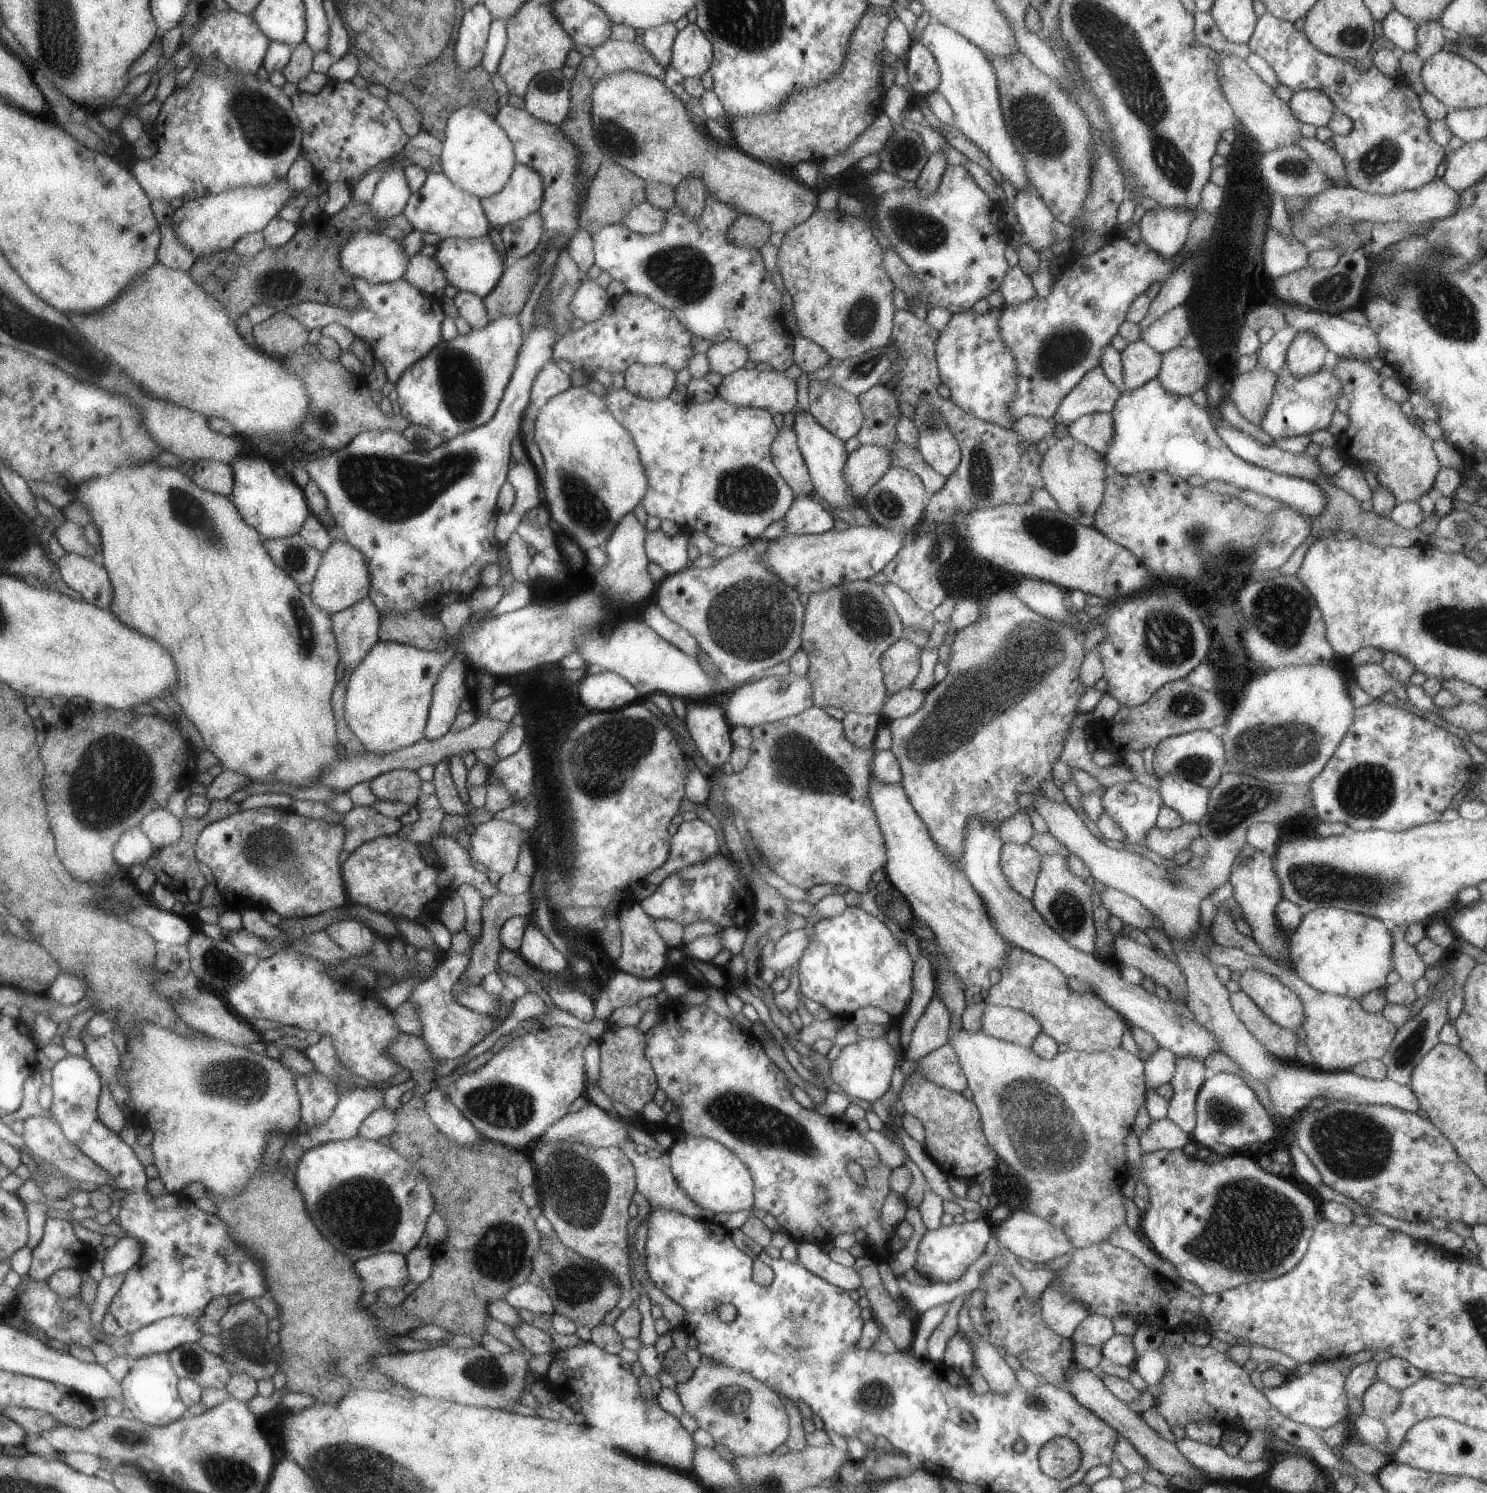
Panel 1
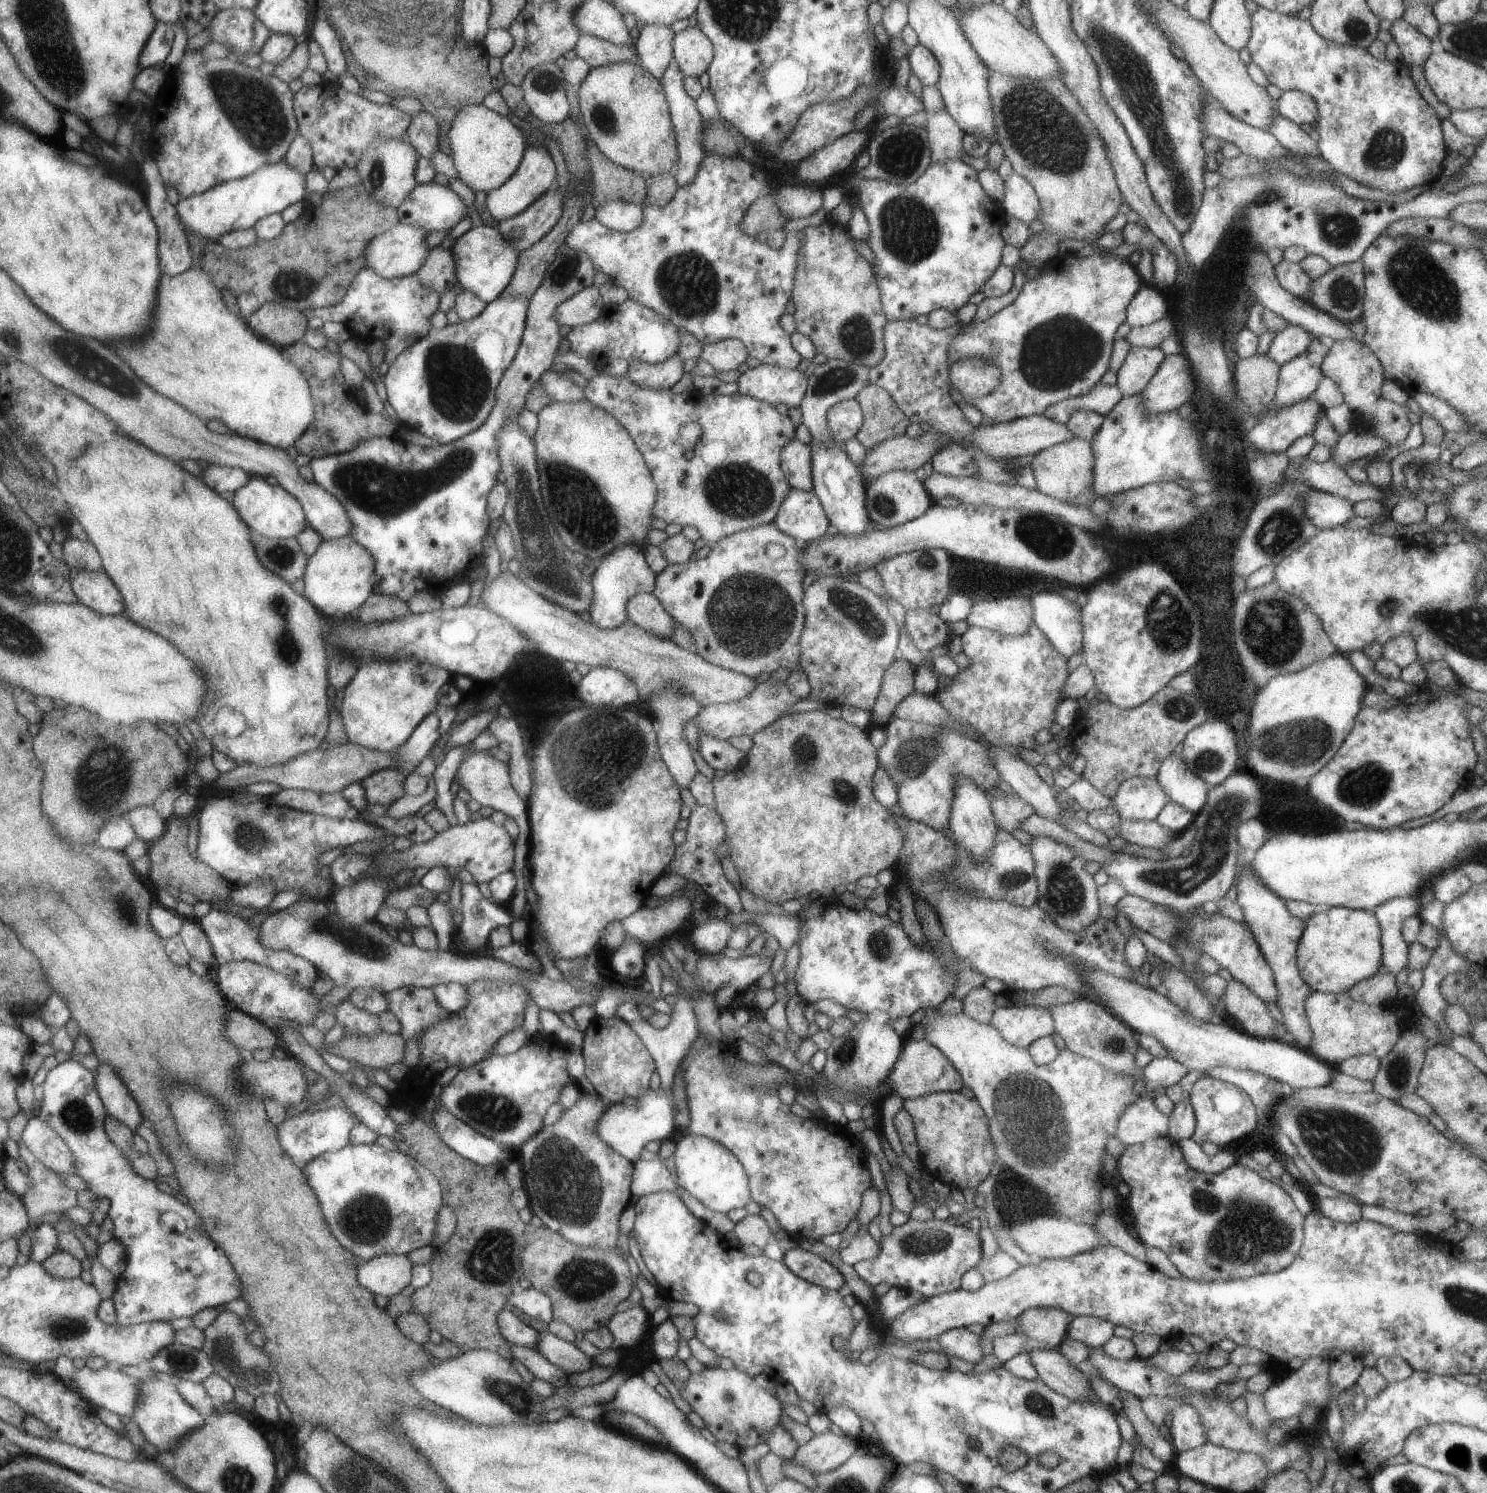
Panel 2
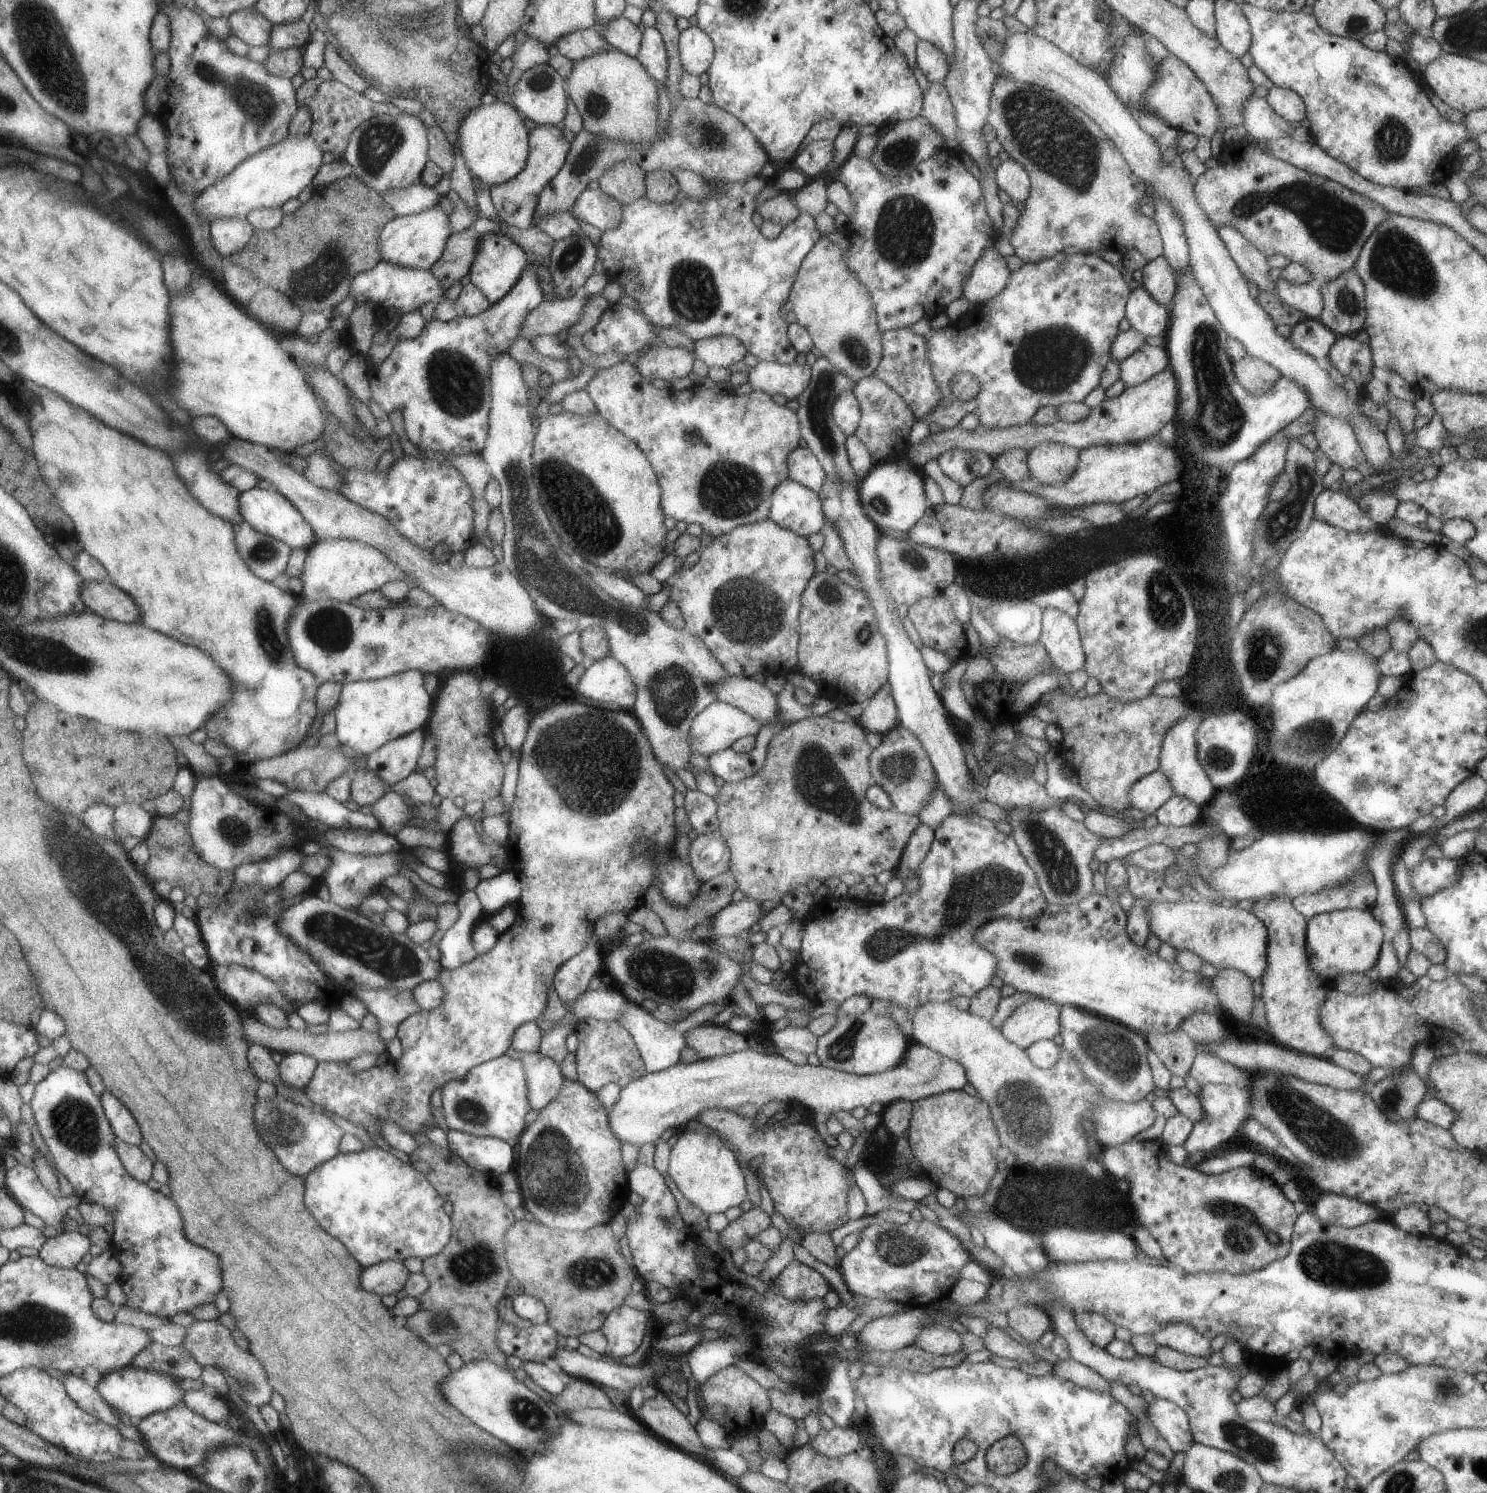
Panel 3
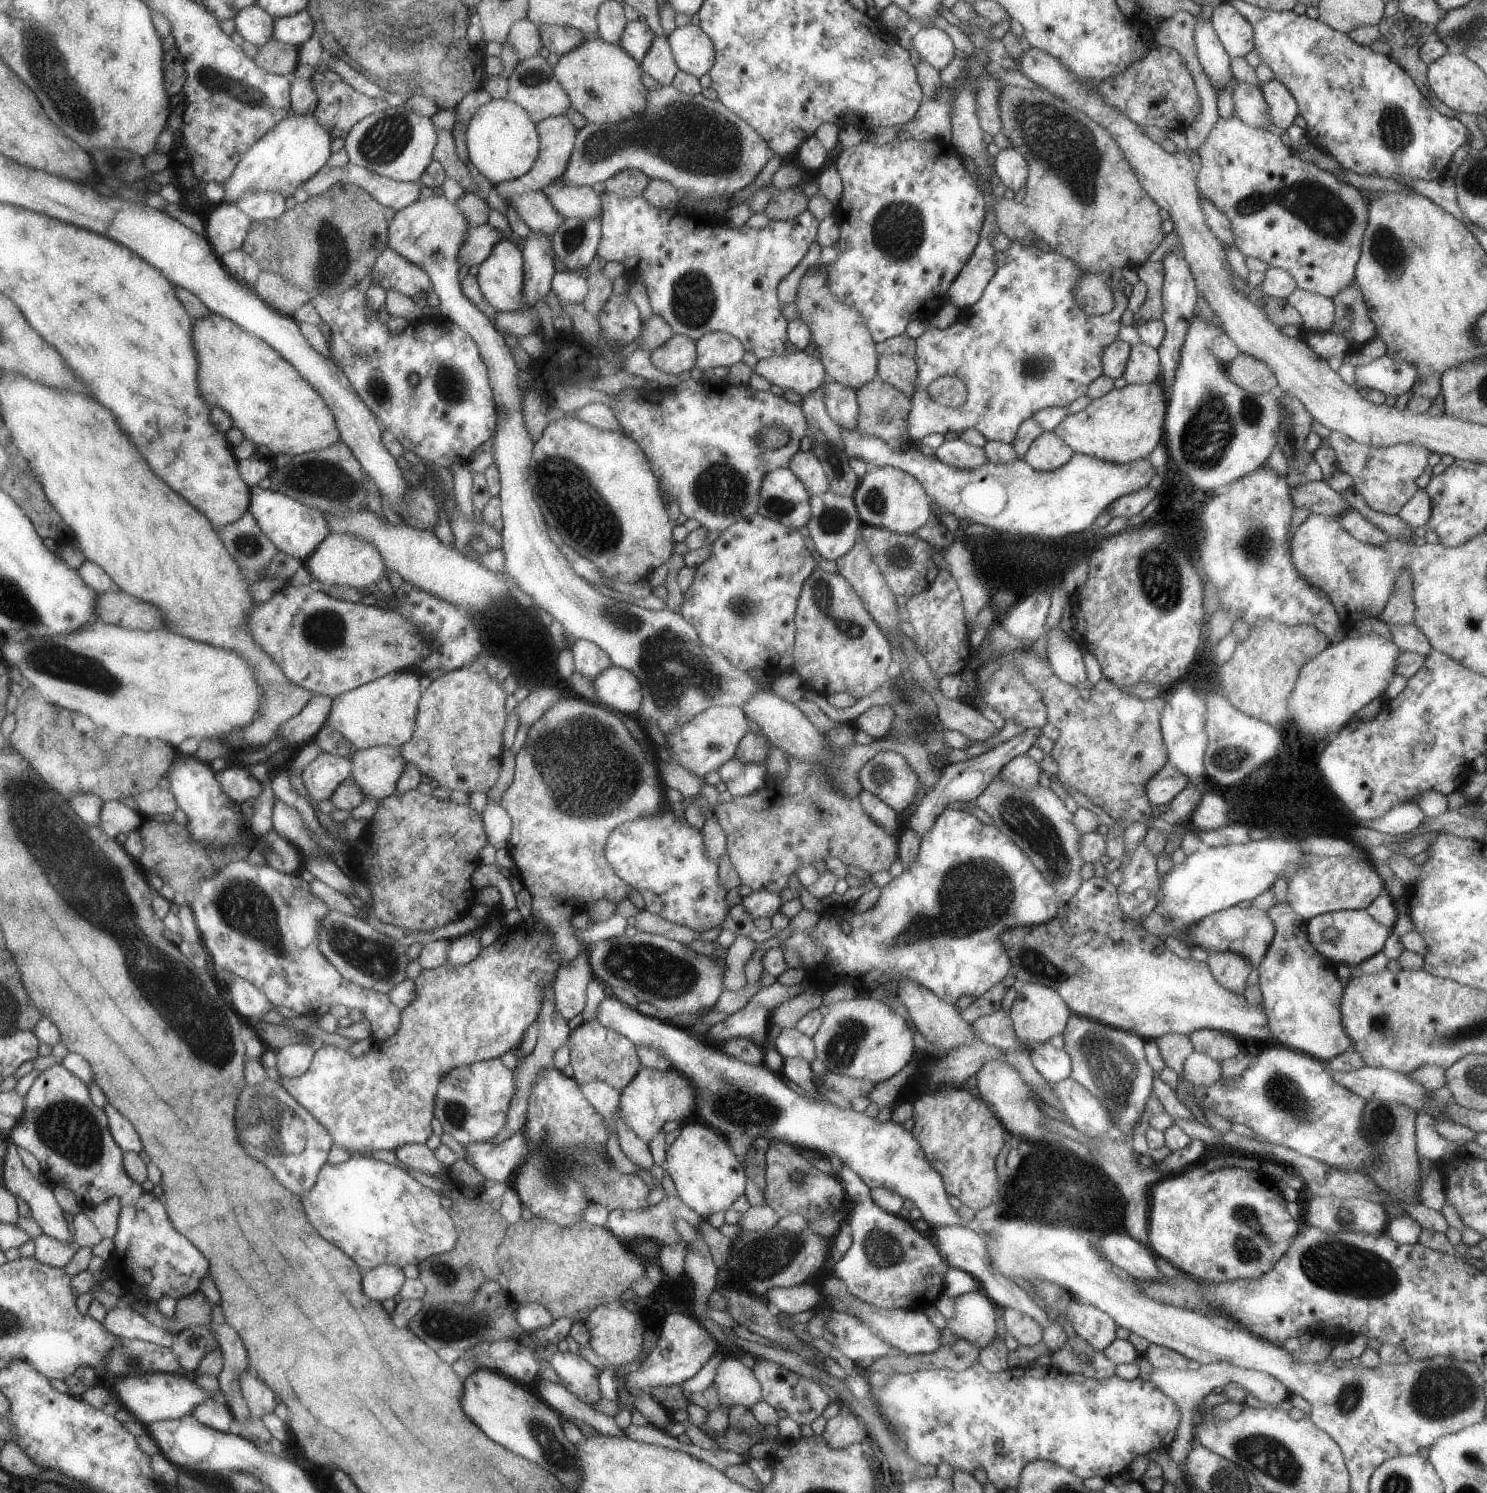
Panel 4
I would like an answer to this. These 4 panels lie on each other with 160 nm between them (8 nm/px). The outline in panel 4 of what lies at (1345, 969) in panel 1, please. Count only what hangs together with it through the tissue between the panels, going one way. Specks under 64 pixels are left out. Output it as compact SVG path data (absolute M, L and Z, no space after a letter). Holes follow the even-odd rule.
M1346 910L1318 915L1307 922L1308 937L1312 946L1328 958L1332 964L1346 964L1355 967L1380 953L1384 949L1386 940L1391 936L1392 930L1379 924L1366 910Z

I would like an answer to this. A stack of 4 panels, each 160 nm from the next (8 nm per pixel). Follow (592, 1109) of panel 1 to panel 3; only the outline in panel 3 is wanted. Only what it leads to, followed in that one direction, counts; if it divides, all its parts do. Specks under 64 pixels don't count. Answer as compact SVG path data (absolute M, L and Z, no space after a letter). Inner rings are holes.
M911 1041L905 1057L902 1062L898 1063L898 1066L871 1075L837 1071L822 1065L797 1065L787 1061L781 1054L767 1055L748 1048L731 1055L700 1059L690 1064L678 1062L667 1069L646 1073L642 1078L633 1080L623 1087L618 1102L615 1102L607 1111L614 1136L621 1143L628 1142L641 1147L643 1144L655 1144L667 1128L674 1129L686 1125L689 1120L696 1120L703 1110L712 1107L735 1109L746 1103L761 1107L771 1100L782 1100L791 1106L797 1104L814 1110L815 1129L828 1147L835 1148L839 1145L839 1141L829 1133L827 1127L828 1118L832 1114L840 1112L840 1110L850 1112L856 1107L868 1108L874 1102L880 1102L884 1106L896 1101L914 1102L946 1091L960 1090L962 1081L959 1062L914 1041Z

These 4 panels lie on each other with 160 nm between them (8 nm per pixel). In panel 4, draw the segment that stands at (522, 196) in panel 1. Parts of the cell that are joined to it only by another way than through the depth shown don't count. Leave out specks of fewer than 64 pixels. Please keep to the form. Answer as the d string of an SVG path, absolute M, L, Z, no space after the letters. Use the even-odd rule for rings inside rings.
M566 115L550 117L535 125L539 136L539 151L534 164L530 167L530 170L521 177L495 185L500 198L502 198L507 206L506 218L508 219L511 231L516 237L518 236L518 238L524 239L526 239L533 230L519 217L517 210L511 203L511 197L520 197L521 194L529 193L530 191L542 191L551 182L556 181L557 177L562 176L571 159L575 138L578 132L577 128L570 122L570 119Z

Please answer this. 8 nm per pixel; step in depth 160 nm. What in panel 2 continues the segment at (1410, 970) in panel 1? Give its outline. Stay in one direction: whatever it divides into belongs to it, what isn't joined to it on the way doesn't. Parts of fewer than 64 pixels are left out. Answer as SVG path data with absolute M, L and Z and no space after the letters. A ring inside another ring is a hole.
M1396 897L1372 910L1382 929L1383 965L1395 975L1404 970L1410 972L1409 944L1404 940L1401 928L1408 917L1420 916L1420 908L1419 897Z

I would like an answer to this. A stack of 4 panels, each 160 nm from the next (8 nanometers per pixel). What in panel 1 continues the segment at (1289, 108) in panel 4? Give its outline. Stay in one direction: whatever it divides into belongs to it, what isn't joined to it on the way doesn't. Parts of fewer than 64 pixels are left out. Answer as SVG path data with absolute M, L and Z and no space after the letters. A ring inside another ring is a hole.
M1322 90L1295 91L1289 101L1294 116L1303 124L1327 126L1336 112L1336 105Z

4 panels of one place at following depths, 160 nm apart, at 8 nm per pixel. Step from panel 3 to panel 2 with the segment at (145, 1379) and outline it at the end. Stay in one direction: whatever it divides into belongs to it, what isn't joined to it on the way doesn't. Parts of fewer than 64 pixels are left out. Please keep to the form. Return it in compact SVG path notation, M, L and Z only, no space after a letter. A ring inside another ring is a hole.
M88 1366L77 1369L75 1384L96 1407L104 1407L119 1416L132 1418L139 1393L140 1380L113 1366L94 1370Z

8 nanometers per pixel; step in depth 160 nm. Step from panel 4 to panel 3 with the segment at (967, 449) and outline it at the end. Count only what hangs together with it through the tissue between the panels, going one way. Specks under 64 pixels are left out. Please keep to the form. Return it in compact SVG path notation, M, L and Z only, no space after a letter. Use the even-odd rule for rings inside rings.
M960 449L947 450L937 461L942 472L963 487L975 478L988 476L995 466L993 458L986 453Z

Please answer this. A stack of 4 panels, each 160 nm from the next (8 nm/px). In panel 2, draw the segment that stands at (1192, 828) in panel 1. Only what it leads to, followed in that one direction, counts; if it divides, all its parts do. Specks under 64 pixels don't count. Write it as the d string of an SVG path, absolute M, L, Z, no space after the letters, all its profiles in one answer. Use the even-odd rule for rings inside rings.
M1121 820L1121 836L1127 843L1141 847L1152 847L1162 850L1170 840L1174 839L1170 829L1153 821L1124 821Z

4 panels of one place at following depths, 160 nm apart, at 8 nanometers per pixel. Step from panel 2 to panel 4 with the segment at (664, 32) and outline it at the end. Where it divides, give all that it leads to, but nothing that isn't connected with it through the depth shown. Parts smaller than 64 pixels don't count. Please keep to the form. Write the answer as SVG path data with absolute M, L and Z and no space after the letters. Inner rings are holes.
M655 36L646 56L639 63L643 72L655 78L660 86L670 85L671 80L679 71L666 36Z

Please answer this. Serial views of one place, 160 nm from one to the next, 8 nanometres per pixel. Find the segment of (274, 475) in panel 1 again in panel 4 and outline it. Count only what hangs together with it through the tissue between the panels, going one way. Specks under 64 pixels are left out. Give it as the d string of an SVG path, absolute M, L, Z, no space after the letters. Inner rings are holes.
M259 485L251 487L248 510L280 553L286 553L303 562L331 533L326 519L318 508L302 504L299 500L286 496L280 491L262 489Z

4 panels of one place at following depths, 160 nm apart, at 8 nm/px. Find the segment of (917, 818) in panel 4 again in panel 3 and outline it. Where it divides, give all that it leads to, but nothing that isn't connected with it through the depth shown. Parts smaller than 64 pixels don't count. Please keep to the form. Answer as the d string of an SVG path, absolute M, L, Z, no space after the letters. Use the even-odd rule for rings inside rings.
M920 823L910 837L904 849L901 861L897 866L896 876L905 884L905 880L919 872L920 863L926 858L931 849L935 837L935 831L929 826Z

